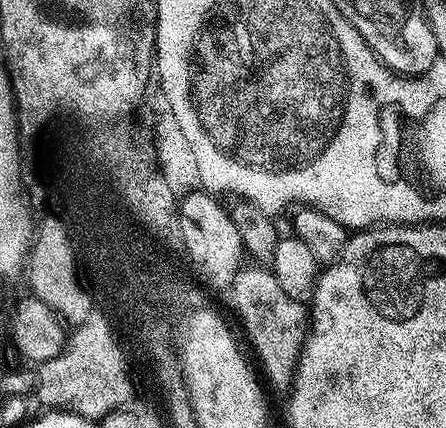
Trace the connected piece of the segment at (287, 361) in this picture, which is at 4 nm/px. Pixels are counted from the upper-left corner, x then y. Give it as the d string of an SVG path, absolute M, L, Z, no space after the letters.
M263 265L244 266L235 274L234 281L231 282L229 294L231 303L235 306L235 311L239 314L239 319L243 322L243 331L247 334L247 339L251 342L251 347L255 350L255 355L259 358L258 366L263 366L262 374L267 374L266 382L276 387L283 393L290 392L291 383L295 380L295 366L299 364L299 352L303 350L303 343L309 334L309 307L306 302L289 297L285 289L277 281L274 270Z

